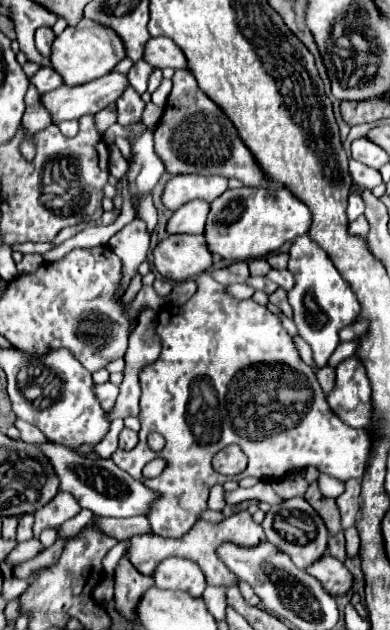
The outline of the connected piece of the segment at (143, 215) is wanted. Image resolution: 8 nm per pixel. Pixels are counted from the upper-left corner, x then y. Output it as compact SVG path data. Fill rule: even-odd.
M152 193L139 198L137 213L138 217L145 221L148 232L152 234L158 221L157 210L152 201Z

